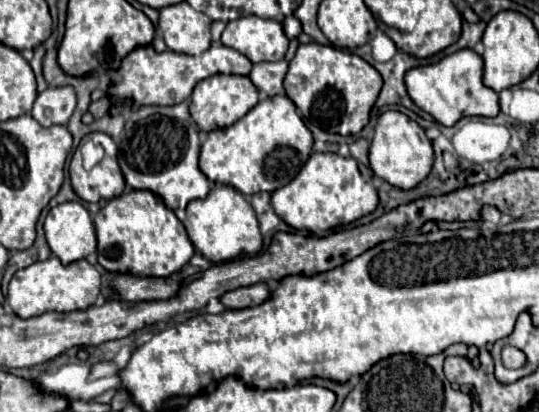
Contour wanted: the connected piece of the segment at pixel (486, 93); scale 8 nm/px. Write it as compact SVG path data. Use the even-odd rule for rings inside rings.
M459 50L437 64L413 68L405 76L405 84L411 100L443 126L453 126L465 116L495 118L499 114L497 92L483 84L483 60L475 50Z

